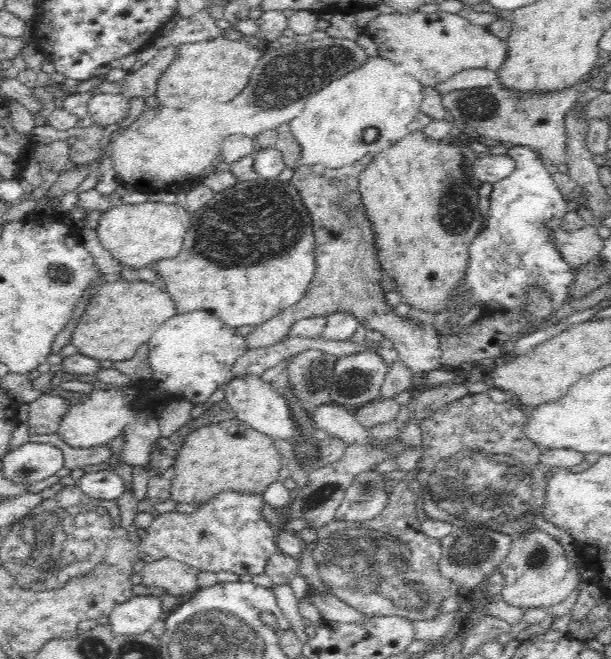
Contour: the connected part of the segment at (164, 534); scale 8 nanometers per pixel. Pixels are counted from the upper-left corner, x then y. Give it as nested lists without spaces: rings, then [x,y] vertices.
[[[224,491],[218,493],[208,502],[200,503],[197,509],[191,513],[178,511],[159,514],[155,516],[152,524],[146,529],[146,536],[141,538],[138,545],[139,558],[151,563],[161,558],[171,558],[183,562],[199,571],[204,572],[233,572],[234,574],[263,574],[272,554],[279,552],[276,545],[275,529],[271,529],[269,523],[262,517],[262,507],[265,503],[263,495],[258,493],[241,493]]]

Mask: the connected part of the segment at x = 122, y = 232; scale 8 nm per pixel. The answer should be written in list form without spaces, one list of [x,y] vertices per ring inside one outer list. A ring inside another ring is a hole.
[[[182,201],[175,204],[164,202],[142,202],[142,204],[115,203],[113,208],[102,213],[98,222],[97,235],[122,266],[141,269],[156,264],[162,258],[176,258],[182,250],[184,234],[190,226],[191,213]]]

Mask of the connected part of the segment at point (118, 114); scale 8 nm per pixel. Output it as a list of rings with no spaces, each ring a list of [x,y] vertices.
[[[100,93],[92,96],[87,106],[87,116],[102,127],[118,124],[130,110],[130,99],[121,93]]]

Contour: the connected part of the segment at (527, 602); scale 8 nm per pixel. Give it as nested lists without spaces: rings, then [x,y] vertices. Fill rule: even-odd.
[[[530,528],[526,532],[515,533],[508,556],[500,562],[496,570],[505,578],[500,592],[503,600],[516,607],[551,608],[570,596],[570,592],[581,582],[578,564],[569,564],[565,550],[556,539],[540,529]]]

